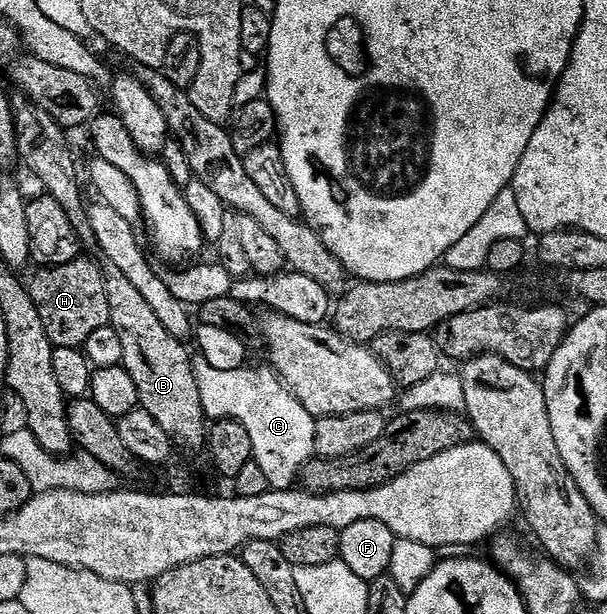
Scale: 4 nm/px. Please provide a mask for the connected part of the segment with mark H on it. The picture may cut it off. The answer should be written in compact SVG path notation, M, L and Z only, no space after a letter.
M87 257L68 261L68 265L44 267L35 270L34 280L29 280L30 296L36 301L40 321L44 321L44 333L54 348L85 348L88 337L96 329L110 326L110 306L106 288L106 272L101 262L93 263Z

